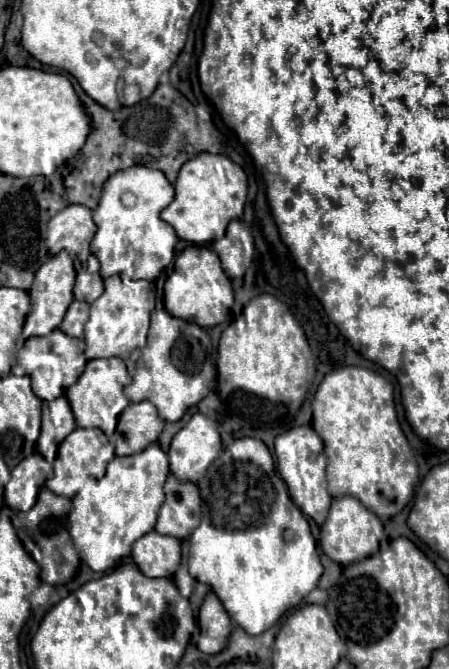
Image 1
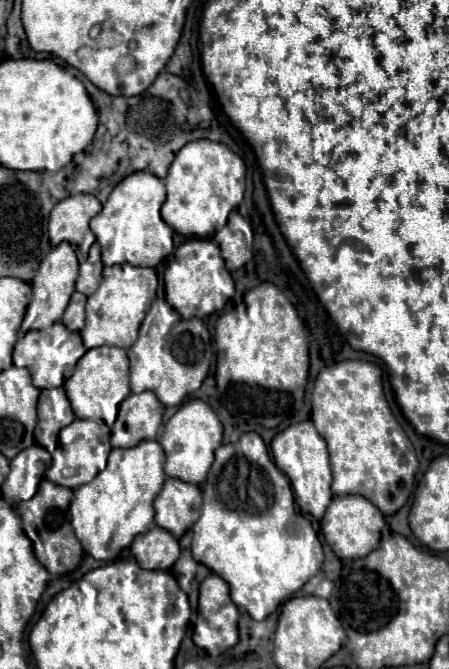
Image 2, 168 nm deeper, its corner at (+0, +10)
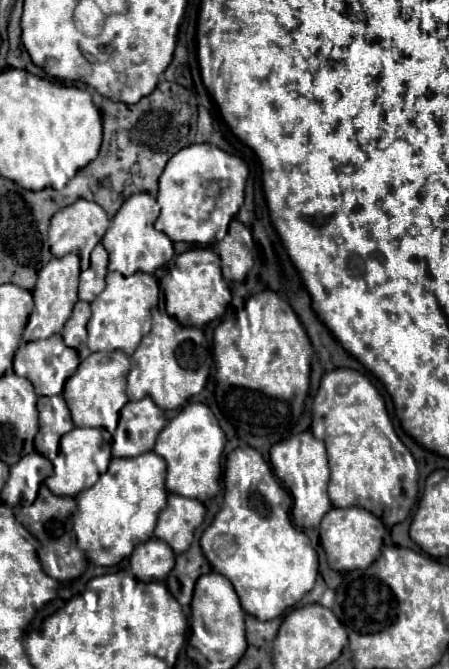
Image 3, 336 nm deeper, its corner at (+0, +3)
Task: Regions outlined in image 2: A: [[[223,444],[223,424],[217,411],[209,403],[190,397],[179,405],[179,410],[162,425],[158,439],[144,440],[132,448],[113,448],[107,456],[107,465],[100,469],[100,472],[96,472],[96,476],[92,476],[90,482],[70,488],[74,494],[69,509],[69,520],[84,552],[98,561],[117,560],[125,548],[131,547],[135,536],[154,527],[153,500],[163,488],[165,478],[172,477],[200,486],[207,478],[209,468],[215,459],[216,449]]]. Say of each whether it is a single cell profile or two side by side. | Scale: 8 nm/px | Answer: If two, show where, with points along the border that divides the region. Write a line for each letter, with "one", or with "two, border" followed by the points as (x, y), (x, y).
A: two, border (158, 439), (164, 453), (163, 470), (167, 476)

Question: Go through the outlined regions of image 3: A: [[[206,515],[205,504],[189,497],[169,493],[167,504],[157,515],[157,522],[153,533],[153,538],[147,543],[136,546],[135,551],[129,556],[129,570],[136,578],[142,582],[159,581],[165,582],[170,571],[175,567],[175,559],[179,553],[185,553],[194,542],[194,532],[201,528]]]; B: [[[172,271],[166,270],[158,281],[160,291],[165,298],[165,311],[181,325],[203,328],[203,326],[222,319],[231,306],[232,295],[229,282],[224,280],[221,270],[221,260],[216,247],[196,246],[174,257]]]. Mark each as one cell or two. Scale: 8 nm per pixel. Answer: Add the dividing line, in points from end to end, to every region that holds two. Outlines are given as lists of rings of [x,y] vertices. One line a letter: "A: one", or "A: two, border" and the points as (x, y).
A: two, border (154, 537), (163, 540), (175, 556)
B: one

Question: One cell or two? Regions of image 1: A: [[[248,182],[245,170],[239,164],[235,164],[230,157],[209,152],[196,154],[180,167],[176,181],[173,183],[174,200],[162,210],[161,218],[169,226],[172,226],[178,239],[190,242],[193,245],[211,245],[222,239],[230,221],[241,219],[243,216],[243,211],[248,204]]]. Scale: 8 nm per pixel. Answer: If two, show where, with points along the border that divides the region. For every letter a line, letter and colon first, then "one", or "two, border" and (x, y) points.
A: one

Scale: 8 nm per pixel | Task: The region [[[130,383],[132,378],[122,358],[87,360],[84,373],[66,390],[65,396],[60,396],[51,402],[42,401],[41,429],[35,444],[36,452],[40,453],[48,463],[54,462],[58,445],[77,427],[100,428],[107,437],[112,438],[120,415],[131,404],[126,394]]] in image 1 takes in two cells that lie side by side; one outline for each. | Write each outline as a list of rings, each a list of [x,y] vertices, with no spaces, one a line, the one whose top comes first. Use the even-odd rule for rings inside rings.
[[[122,358],[87,360],[84,373],[65,393],[65,398],[68,399],[70,404],[76,426],[86,429],[100,428],[107,437],[112,438],[120,415],[131,404],[126,394],[127,386],[130,383],[132,383],[132,378],[127,372],[125,360],[122,360]]]
[[[65,396],[51,402],[42,401],[41,429],[35,444],[36,452],[48,463],[54,462],[58,445],[76,428],[74,415]]]

